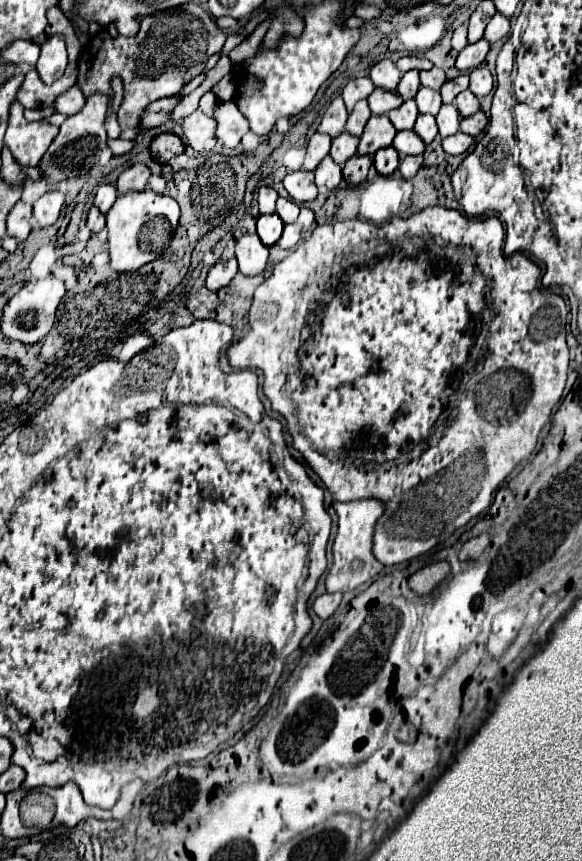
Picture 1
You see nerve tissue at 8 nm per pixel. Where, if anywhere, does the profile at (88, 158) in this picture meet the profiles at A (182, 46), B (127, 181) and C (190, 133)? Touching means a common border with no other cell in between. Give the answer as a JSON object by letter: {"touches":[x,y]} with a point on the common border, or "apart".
{"A":{"touches":[105,100]},"B":"apart","C":"apart"}

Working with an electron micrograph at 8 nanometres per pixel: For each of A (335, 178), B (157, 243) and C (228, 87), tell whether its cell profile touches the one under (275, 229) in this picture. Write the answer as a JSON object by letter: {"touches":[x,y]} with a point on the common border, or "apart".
{"A":"apart","B":"apart","C":"apart"}

